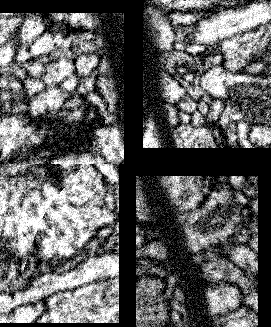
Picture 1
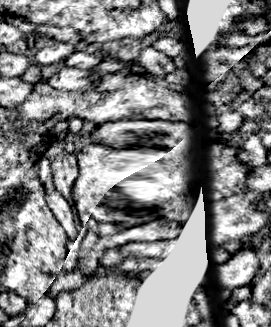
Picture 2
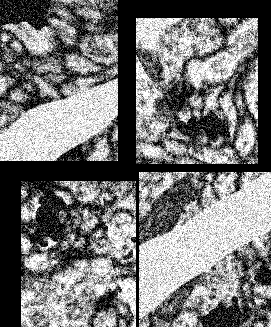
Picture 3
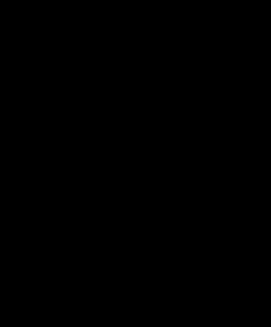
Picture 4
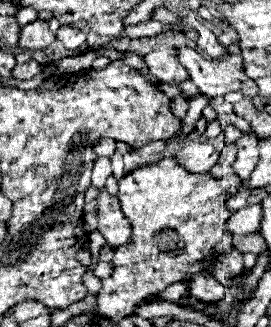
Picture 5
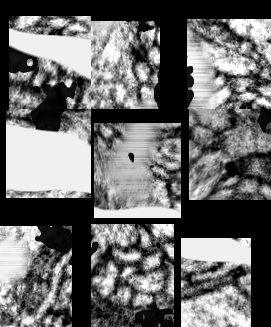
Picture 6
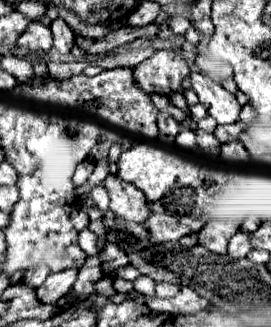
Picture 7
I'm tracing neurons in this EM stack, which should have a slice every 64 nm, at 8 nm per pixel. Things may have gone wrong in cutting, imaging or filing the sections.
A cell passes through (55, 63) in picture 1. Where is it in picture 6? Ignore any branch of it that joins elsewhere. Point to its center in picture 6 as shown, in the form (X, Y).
(19, 111)

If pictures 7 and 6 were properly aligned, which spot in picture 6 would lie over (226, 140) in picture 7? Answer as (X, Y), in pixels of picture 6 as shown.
(254, 94)

